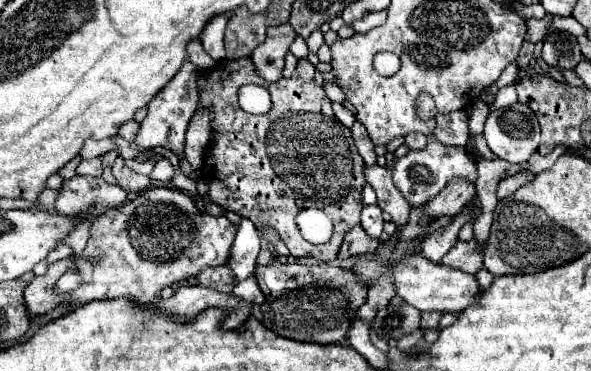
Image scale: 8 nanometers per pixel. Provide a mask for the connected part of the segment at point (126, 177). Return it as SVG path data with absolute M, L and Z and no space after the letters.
M122 157L116 159L116 163L114 163L114 167L112 167L112 173L114 173L118 185L120 185L126 193L144 191L144 189L150 185L150 177L138 175L138 173L134 173L132 169L128 169L128 167L124 165L124 159L122 159Z

